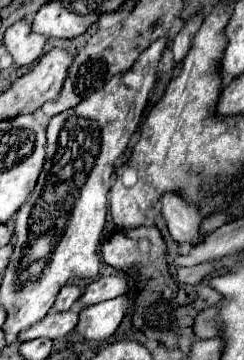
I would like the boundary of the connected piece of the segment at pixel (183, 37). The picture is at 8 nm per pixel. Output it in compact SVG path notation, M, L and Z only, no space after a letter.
M195 16L195 18L187 20L187 24L181 28L181 32L173 38L171 52L173 52L173 62L175 62L175 64L181 64L183 58L187 56L187 52L191 50L193 38L195 38L195 34L199 32L201 24L203 24L203 18L201 18L201 16Z

